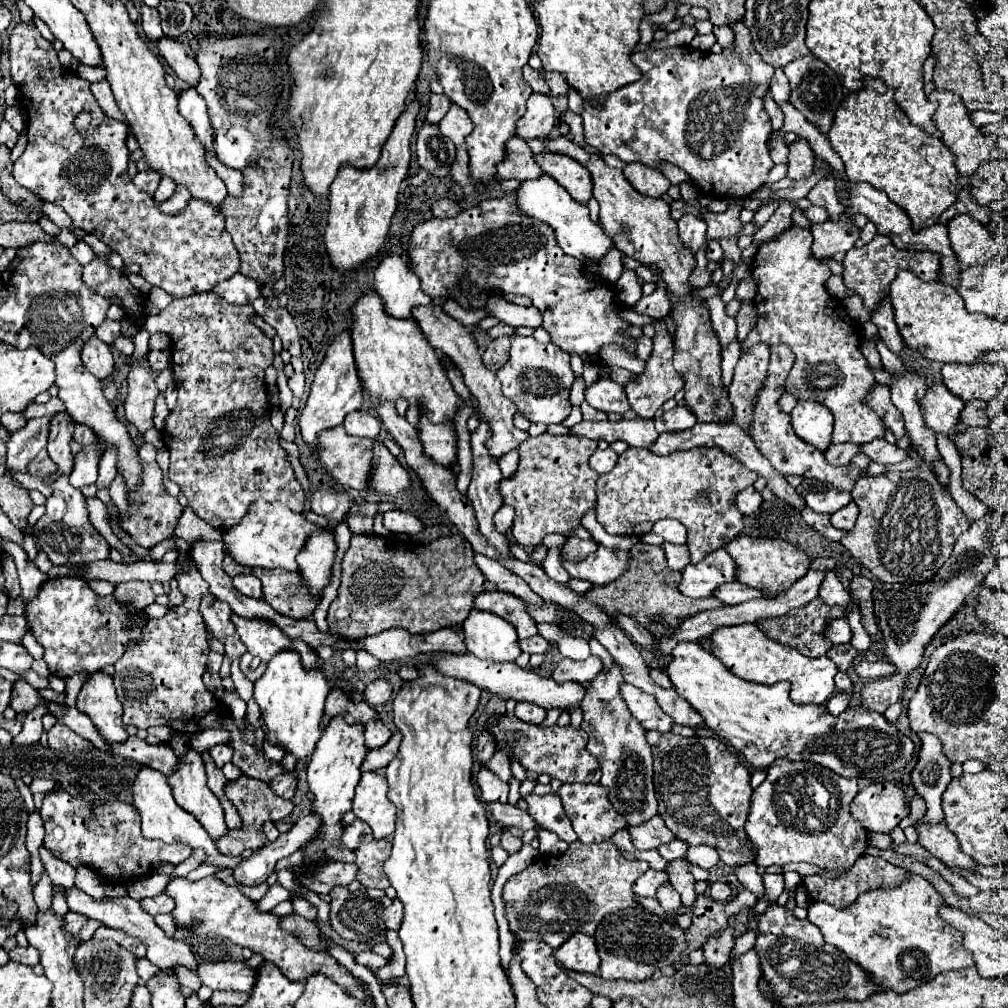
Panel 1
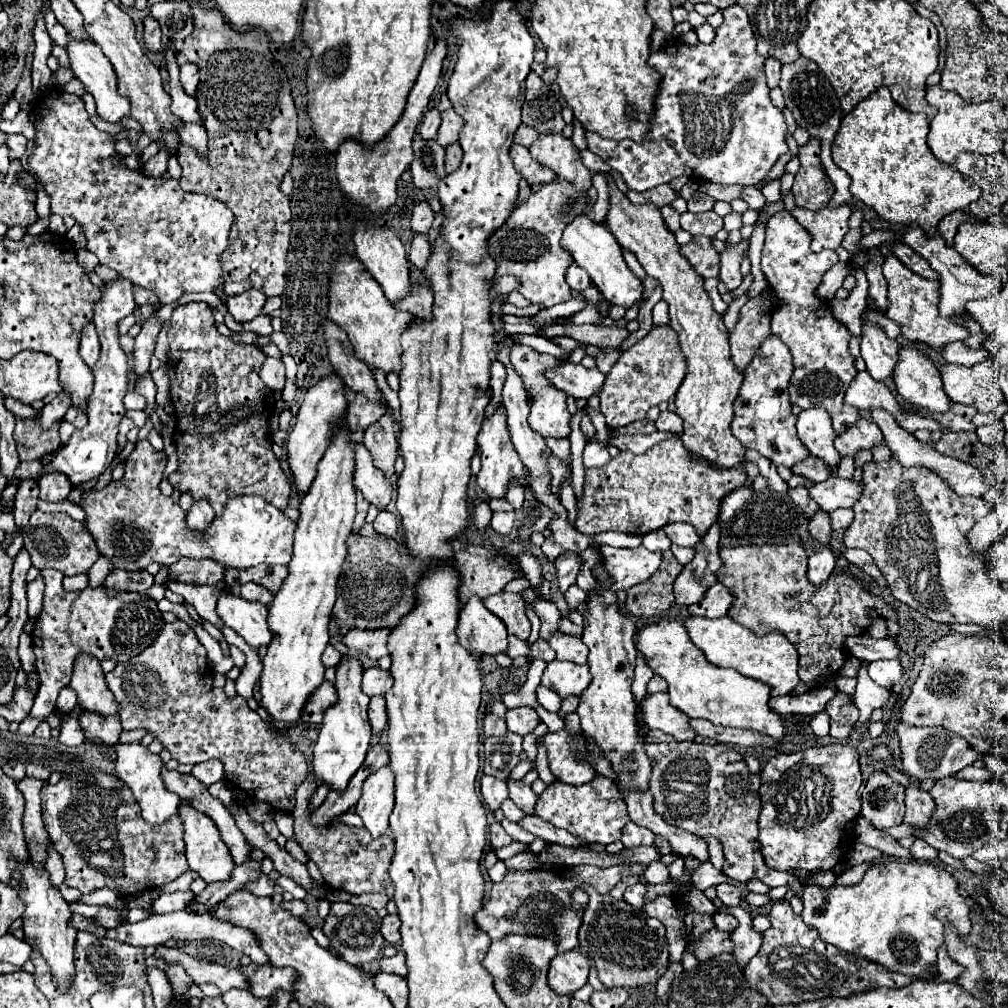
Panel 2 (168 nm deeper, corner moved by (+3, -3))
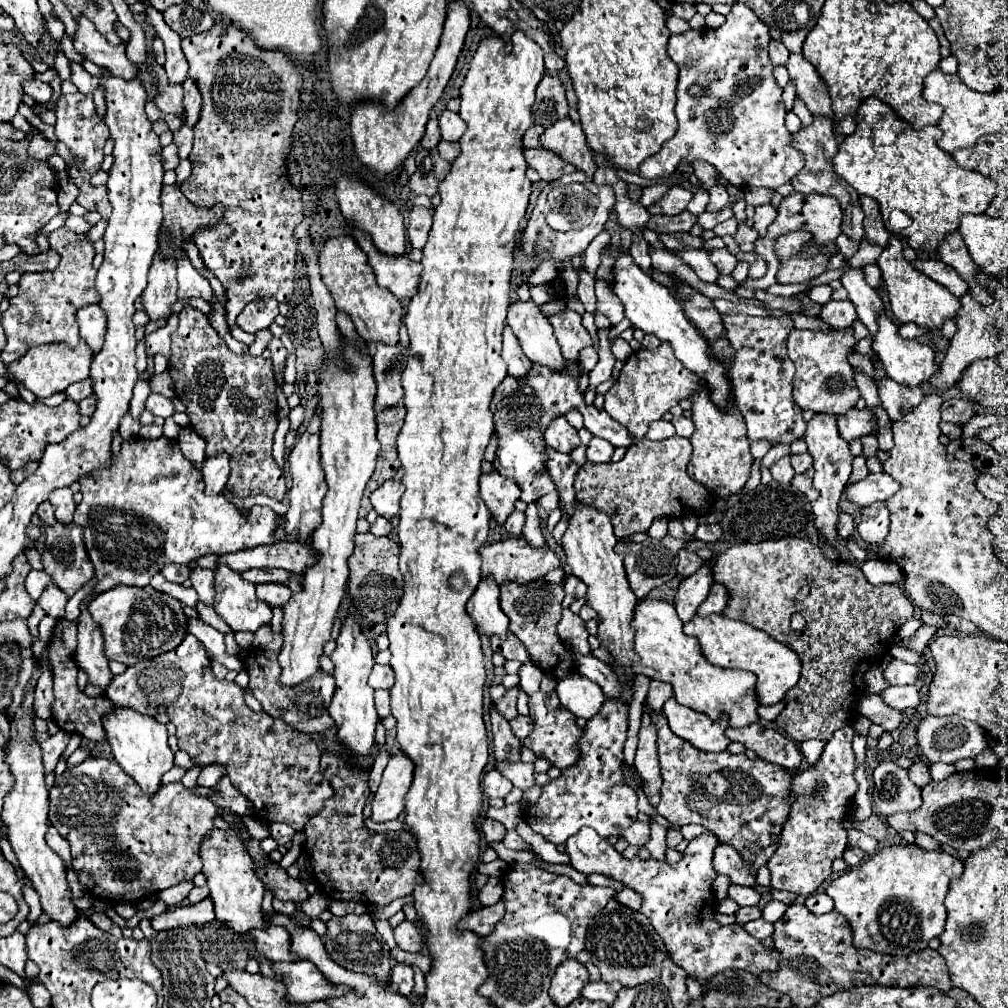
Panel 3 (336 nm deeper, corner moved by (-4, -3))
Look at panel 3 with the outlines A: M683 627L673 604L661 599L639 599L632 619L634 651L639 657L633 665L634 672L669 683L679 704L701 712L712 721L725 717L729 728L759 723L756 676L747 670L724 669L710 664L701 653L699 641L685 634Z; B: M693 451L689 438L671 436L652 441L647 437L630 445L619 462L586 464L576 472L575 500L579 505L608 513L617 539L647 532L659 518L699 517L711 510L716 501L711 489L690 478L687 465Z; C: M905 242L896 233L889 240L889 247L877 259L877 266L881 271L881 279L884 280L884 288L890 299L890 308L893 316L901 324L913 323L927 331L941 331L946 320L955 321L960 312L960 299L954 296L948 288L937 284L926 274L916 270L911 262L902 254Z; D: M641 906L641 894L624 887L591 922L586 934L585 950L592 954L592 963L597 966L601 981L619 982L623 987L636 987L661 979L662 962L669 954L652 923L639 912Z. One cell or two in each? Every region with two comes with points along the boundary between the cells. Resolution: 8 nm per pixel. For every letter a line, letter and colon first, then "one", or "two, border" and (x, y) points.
A: one
B: one
C: one
D: two, border (615, 896), (621, 904), (638, 911)

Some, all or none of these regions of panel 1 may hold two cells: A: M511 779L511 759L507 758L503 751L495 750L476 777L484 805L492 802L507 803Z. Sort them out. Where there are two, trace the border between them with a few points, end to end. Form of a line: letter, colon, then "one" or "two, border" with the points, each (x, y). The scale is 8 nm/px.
A: two, border (484, 766), (496, 774), (508, 784)

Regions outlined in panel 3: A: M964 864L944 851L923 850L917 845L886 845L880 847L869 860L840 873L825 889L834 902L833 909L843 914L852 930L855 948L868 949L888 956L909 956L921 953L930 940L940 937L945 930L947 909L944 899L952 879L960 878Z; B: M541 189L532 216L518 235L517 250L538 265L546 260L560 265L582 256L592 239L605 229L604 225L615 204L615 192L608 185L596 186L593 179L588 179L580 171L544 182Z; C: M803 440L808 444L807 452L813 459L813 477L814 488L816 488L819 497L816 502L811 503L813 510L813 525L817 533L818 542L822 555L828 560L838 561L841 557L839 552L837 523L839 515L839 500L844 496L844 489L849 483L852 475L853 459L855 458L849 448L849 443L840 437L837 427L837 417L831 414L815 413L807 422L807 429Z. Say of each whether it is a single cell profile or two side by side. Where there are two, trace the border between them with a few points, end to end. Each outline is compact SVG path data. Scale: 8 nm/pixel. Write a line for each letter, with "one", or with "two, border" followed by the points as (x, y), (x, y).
A: one
B: one
C: one

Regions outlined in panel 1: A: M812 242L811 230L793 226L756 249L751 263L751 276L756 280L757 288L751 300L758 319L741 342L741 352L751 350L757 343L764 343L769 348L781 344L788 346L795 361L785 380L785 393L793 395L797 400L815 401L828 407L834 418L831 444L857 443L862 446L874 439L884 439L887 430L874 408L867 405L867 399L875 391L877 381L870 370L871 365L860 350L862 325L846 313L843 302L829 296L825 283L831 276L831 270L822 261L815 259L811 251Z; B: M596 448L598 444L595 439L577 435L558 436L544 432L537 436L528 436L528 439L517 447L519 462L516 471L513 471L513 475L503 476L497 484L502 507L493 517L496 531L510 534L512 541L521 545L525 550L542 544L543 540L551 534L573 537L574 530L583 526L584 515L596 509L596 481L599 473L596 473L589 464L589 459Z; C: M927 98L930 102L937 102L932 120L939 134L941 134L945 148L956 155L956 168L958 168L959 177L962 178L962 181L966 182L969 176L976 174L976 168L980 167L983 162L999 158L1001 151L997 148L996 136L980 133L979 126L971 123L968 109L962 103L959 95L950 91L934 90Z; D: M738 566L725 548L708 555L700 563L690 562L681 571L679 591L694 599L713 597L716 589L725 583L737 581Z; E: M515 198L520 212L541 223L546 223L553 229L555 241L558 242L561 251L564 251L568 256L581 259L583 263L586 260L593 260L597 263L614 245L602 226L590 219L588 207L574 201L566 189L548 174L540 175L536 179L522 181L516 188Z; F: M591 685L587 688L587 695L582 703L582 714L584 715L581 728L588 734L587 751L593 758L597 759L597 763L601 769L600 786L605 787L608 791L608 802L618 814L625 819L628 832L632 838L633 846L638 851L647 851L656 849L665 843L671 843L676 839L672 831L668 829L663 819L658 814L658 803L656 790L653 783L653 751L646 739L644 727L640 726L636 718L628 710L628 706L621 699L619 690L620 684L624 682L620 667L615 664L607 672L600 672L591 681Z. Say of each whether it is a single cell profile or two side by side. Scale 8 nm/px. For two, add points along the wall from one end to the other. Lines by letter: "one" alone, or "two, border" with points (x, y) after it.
A: one
B: two, border (502, 504), (508, 504), (514, 511), (509, 530), (510, 533)
C: one
D: one
E: one
F: two, border (658, 815), (656, 814), (637, 826), (628, 828)

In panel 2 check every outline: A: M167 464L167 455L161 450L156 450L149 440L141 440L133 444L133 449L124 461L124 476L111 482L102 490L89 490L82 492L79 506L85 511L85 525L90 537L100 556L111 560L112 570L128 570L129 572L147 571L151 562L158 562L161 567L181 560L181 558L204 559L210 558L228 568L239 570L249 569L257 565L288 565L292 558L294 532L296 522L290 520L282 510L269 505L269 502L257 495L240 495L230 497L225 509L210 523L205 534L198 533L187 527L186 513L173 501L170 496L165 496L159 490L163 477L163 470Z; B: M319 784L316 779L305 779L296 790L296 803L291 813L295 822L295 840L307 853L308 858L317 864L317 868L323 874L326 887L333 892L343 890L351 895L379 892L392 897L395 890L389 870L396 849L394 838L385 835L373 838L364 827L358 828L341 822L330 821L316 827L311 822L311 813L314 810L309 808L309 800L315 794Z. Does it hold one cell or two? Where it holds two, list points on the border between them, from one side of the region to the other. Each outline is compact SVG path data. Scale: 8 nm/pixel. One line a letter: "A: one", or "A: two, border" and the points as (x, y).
A: one
B: one

